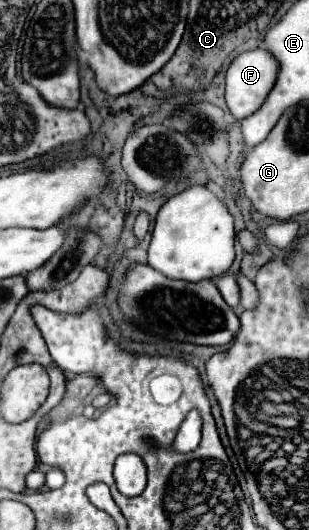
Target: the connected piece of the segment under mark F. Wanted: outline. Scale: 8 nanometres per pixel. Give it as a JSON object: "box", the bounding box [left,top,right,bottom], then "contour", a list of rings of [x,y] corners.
{"box":[226,49,278,121],"contour":[[[254,49],[254,51],[240,53],[230,63],[226,71],[226,103],[236,121],[242,121],[244,117],[252,115],[254,109],[258,109],[264,103],[266,95],[270,93],[276,81],[276,71],[278,71],[278,63],[266,49]]]}

